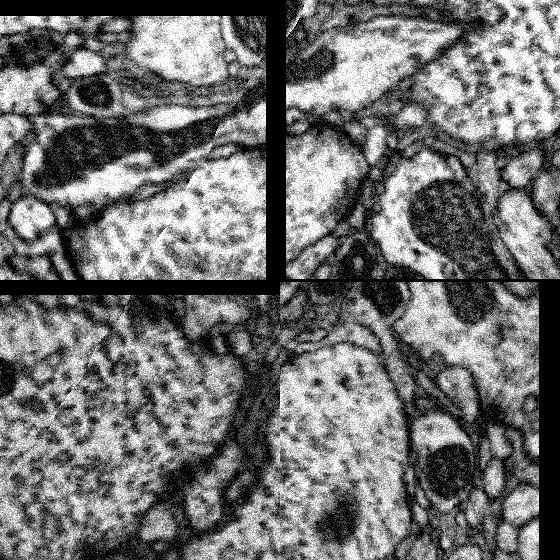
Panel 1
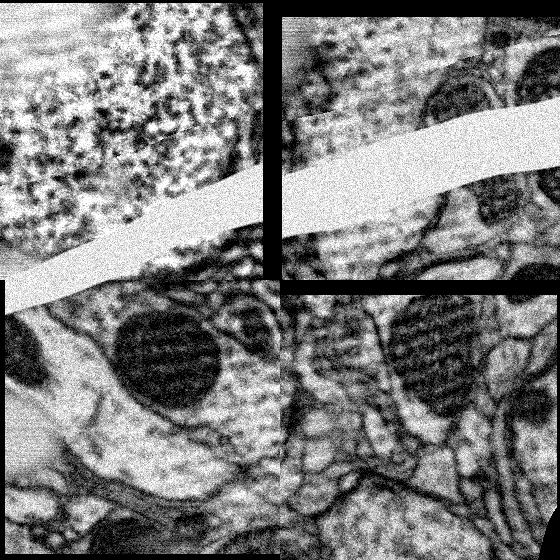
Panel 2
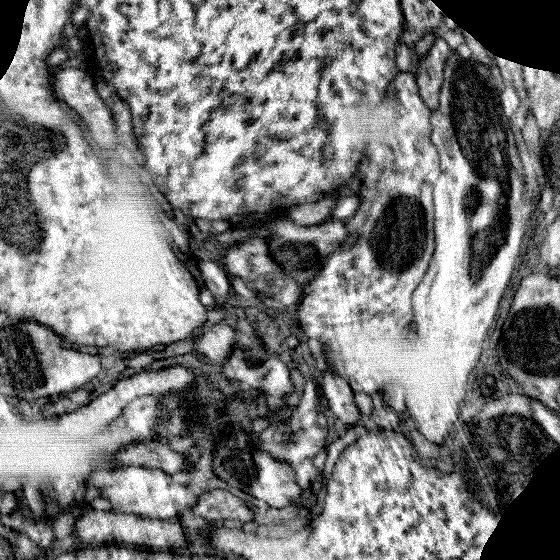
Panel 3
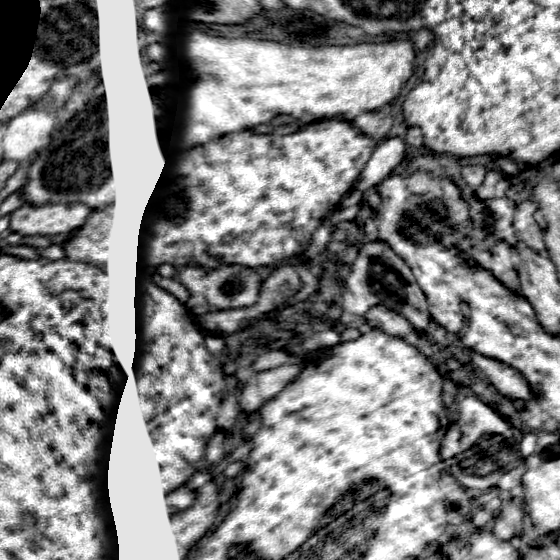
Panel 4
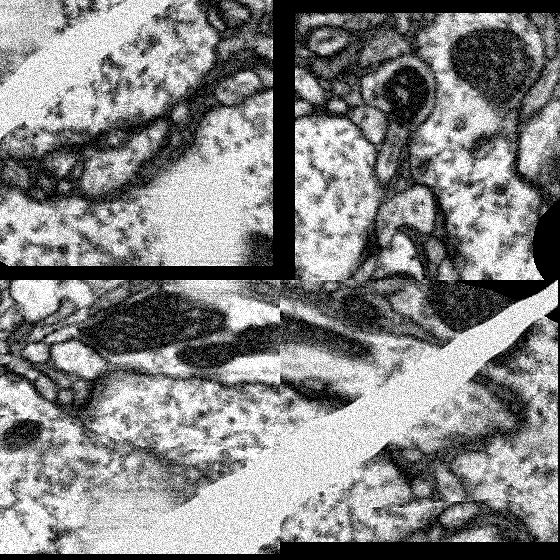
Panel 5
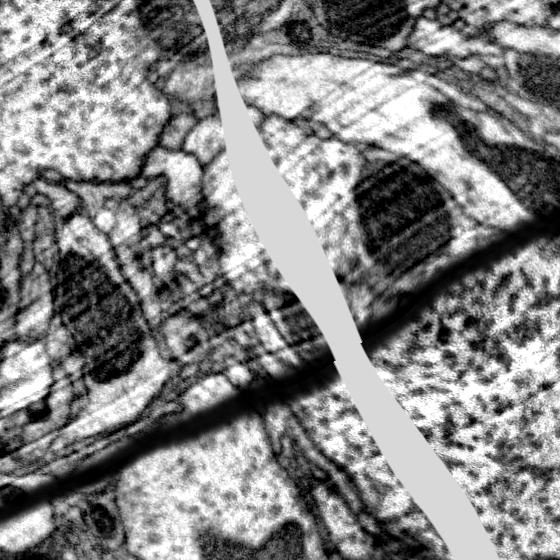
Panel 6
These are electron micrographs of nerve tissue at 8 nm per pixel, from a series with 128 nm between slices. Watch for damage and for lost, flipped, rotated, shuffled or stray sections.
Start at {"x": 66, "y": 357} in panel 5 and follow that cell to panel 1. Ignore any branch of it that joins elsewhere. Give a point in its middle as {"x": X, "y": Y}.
{"x": 30, "y": 216}

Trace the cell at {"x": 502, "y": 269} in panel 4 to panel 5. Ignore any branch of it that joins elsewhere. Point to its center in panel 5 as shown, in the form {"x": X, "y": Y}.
{"x": 541, "y": 94}

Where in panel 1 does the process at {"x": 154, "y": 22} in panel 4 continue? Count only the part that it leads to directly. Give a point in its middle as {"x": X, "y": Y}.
{"x": 86, "y": 63}

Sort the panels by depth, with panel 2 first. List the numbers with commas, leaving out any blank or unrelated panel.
2, 6, 3, 4, 5, 1

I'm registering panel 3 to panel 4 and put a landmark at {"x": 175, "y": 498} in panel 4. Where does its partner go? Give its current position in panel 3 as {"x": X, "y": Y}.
{"x": 127, "y": 126}

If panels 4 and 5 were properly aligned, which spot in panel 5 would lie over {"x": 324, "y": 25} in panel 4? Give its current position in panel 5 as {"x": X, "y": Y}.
{"x": 374, "y": 309}

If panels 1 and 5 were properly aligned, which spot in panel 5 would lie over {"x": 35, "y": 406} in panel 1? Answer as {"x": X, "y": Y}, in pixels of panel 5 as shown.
{"x": 28, "y": 477}

